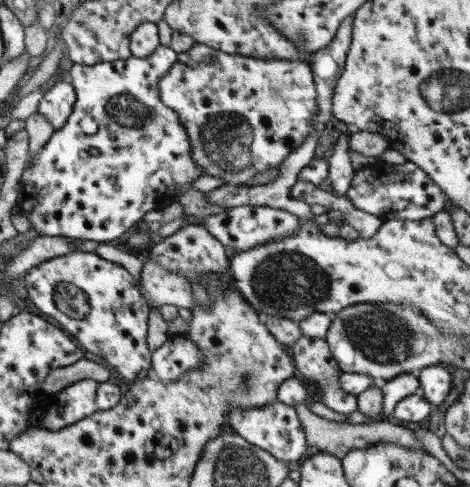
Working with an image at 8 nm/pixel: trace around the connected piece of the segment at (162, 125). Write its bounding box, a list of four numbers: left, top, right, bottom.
[17,46,204,246]

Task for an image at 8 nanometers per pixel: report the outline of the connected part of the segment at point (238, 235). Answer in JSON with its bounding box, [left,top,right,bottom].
[200,206,300,250]

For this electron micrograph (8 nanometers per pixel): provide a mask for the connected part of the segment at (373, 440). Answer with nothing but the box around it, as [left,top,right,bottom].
[294,403,429,459]

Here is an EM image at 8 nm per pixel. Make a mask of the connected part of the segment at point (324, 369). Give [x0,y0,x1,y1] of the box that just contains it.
[291,335,358,415]

